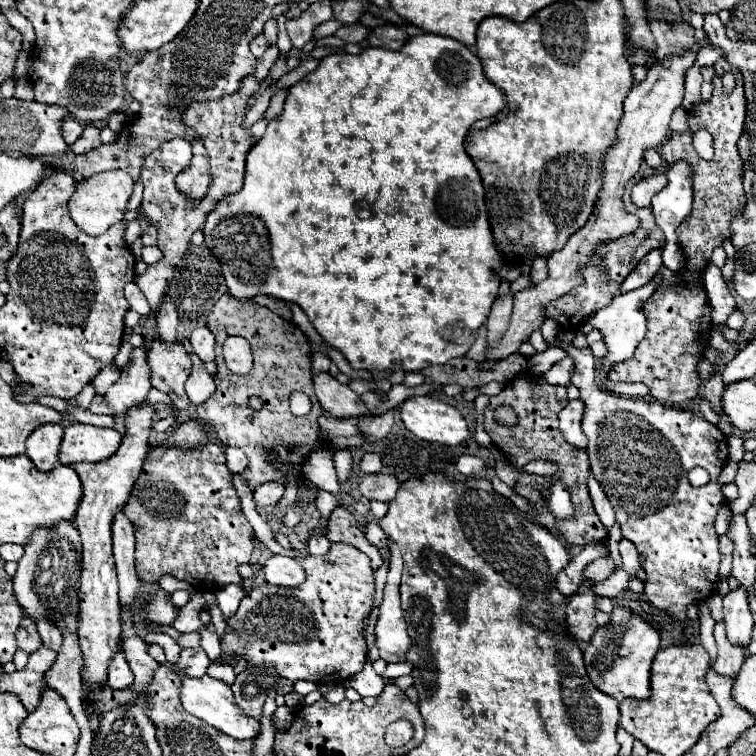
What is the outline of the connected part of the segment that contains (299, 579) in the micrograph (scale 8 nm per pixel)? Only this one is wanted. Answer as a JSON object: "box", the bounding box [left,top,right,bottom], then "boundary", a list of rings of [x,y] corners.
{"box":[264,554,304,586],"boundary":[[[272,554],[264,564],[264,576],[268,584],[276,586],[300,586],[304,582],[304,568],[300,566],[298,558]]]}

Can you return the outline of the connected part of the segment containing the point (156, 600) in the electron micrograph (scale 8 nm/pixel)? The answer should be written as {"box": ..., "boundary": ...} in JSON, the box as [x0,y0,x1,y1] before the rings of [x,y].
{"box":[146,590,178,626],"boundary":[[[162,590],[152,594],[152,600],[146,608],[146,620],[170,626],[174,622],[176,614],[178,614],[178,608],[170,602],[170,594],[166,594]]]}

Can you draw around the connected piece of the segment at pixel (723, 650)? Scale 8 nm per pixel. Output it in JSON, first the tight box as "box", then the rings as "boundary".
{"box":[714,622,746,676],"boundary":[[[718,622],[714,628],[716,644],[718,644],[718,660],[716,660],[716,672],[724,676],[736,676],[740,672],[740,666],[744,662],[746,648],[740,648],[740,644],[732,644],[726,636],[724,622]]]}

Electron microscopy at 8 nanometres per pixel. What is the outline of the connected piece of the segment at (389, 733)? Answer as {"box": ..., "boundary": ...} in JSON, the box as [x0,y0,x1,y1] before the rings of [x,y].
{"box":[386,720,412,748],"boundary":[[[407,720],[393,722],[386,729],[386,744],[392,748],[404,746],[410,738],[412,738],[412,726]]]}

